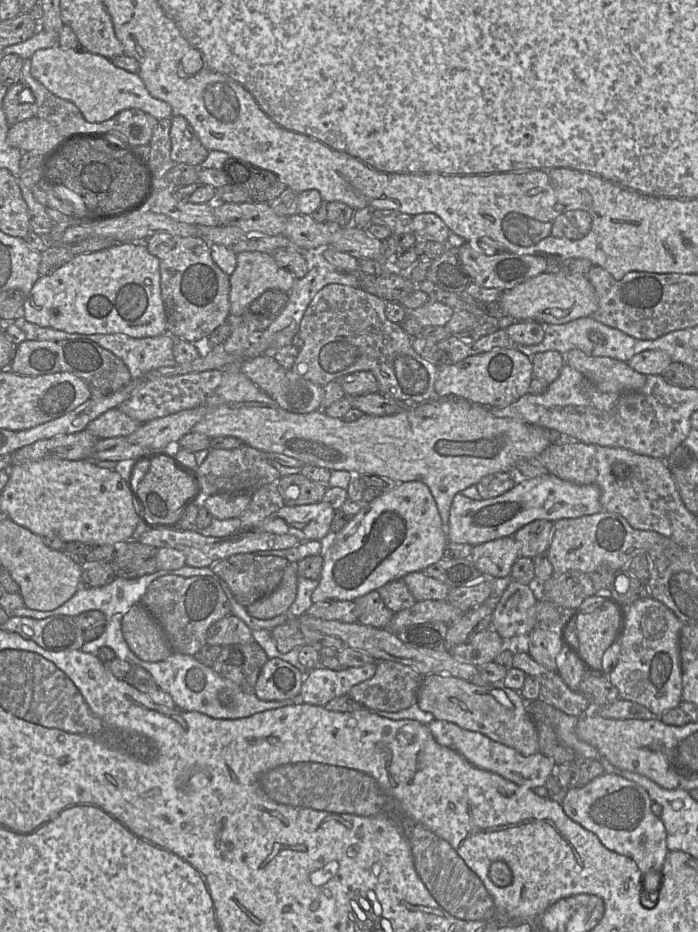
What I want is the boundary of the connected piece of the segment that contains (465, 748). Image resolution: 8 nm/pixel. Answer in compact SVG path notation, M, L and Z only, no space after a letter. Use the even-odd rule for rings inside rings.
M434 719L428 724L428 728L437 743L456 751L473 766L498 774L509 781L530 789L545 785L548 777L555 772L557 766L552 758L539 751L524 756L515 749L496 742L480 732L462 729L448 721Z

